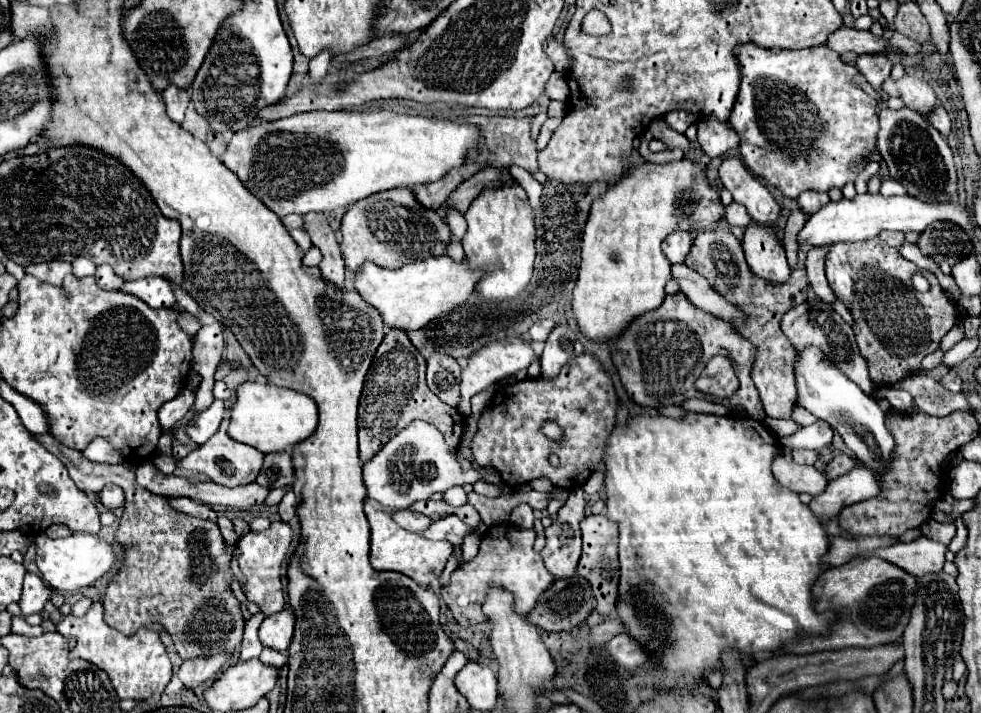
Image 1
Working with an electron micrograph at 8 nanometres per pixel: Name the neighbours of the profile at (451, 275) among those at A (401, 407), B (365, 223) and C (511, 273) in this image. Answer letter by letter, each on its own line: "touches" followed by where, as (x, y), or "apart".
A: touches (399, 328)
B: touches (395, 268)
C: touches (475, 268)

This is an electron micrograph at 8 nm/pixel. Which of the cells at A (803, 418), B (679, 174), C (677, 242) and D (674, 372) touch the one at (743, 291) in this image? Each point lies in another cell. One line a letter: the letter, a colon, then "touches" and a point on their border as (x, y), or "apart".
A: touches (791, 410)
B: touches (706, 229)
C: touches (690, 248)
D: touches (751, 368)

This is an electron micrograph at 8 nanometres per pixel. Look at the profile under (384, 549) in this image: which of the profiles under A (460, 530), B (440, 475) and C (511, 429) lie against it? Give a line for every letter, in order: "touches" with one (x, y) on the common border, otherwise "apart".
A: touches (437, 539)
B: touches (377, 504)
C: apart

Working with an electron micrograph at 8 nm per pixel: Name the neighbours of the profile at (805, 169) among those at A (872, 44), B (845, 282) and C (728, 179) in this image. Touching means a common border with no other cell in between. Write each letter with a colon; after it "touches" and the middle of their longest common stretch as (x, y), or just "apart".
A: touches (832, 49)
B: apart
C: touches (755, 174)

